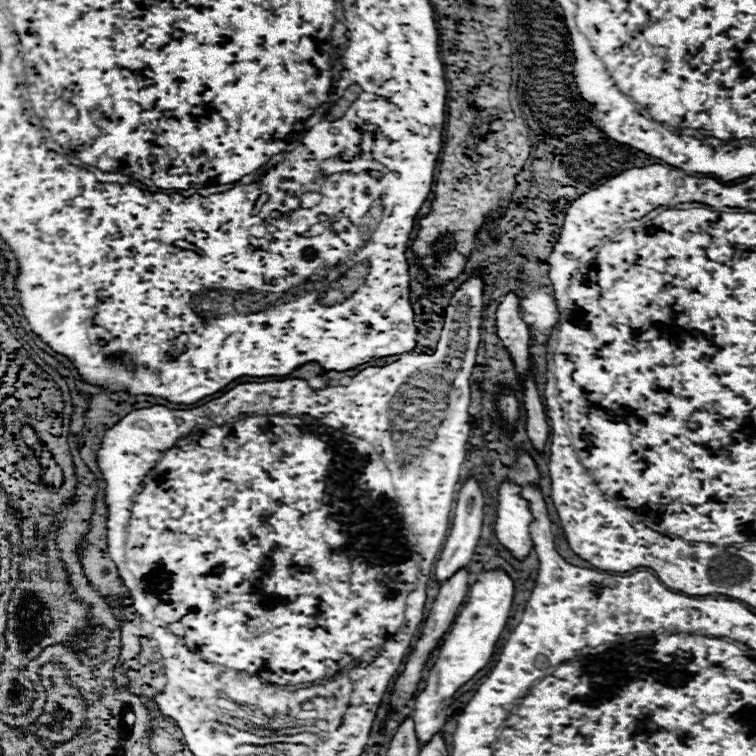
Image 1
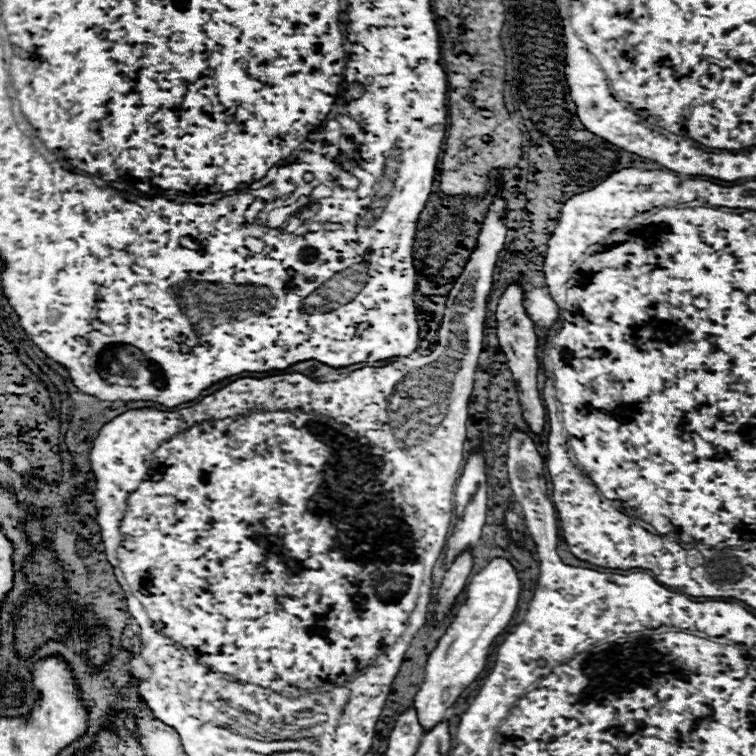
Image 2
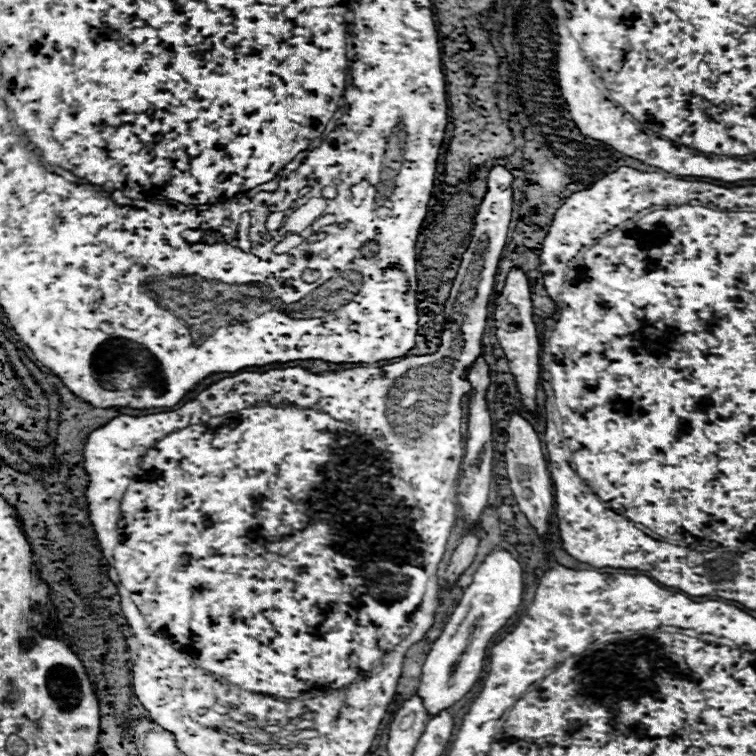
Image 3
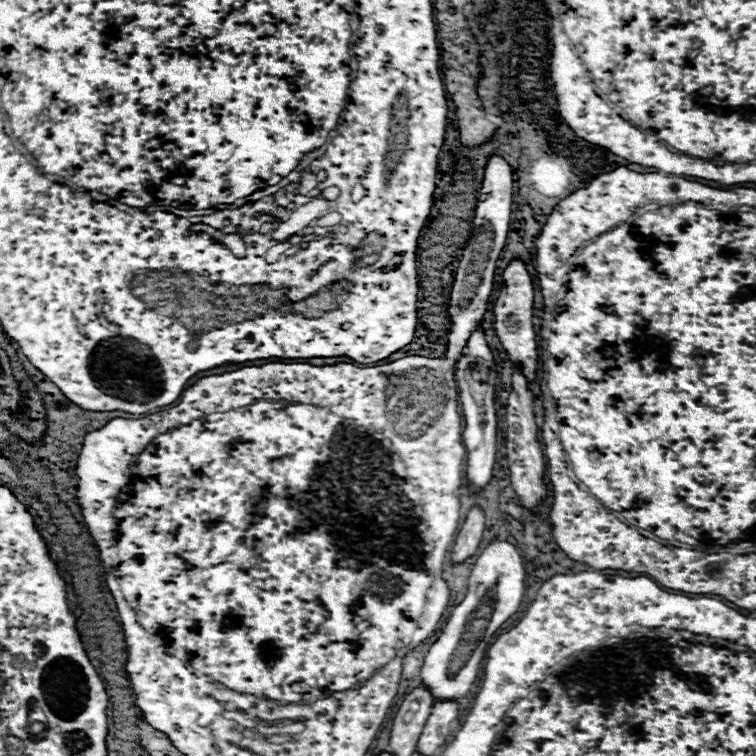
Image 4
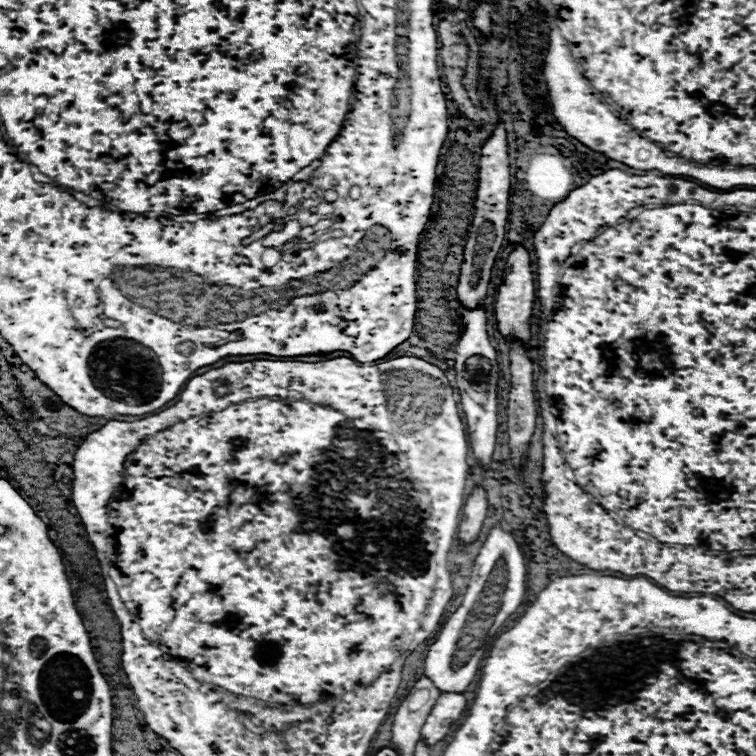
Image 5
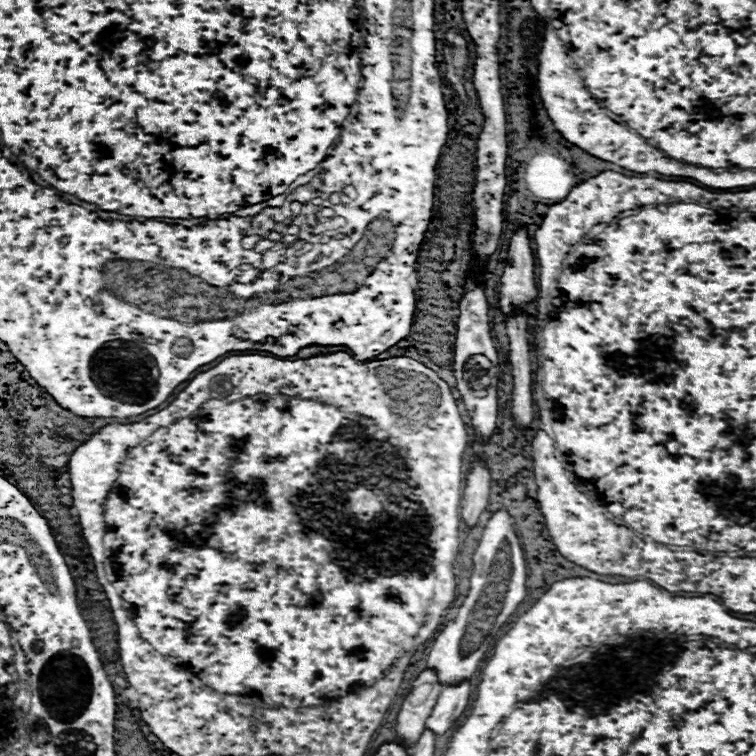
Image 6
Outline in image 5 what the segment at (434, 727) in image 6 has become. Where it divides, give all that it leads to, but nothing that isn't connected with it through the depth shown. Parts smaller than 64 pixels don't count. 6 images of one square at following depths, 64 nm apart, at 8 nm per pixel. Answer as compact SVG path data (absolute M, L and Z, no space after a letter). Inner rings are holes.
M440 694L438 702L434 704L424 728L422 738L432 748L434 744L442 742L448 734L450 726L460 718L462 710L466 708L464 694Z

